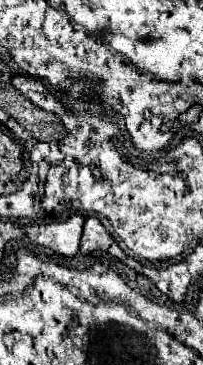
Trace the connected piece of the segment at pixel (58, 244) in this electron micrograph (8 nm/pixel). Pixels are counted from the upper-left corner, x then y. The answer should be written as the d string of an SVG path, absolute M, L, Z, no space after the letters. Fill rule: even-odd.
M72 215L68 221L62 221L62 223L30 225L30 227L26 227L24 237L28 237L36 245L50 247L52 251L56 251L64 257L74 257L80 249L84 221L86 219L82 215Z

